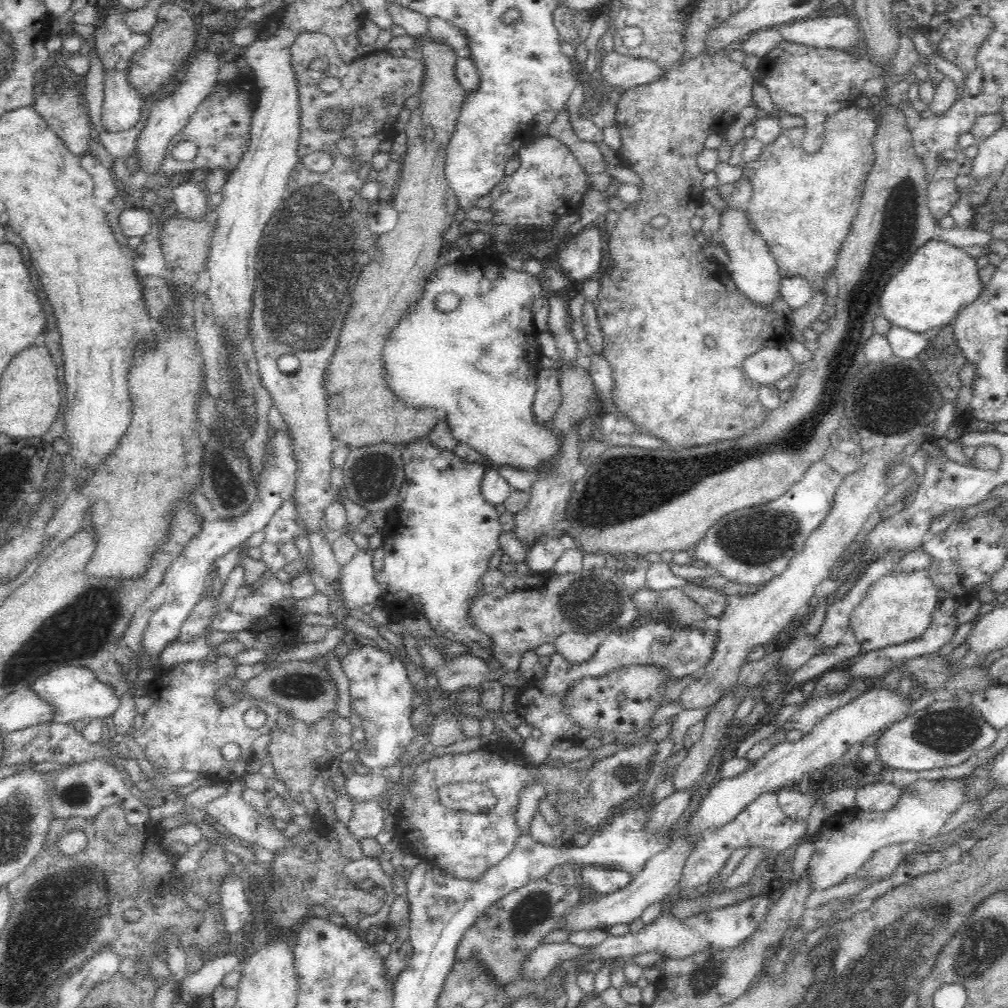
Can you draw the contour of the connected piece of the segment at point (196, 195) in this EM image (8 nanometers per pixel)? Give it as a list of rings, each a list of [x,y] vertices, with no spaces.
[[[190,179],[173,188],[177,213],[190,220],[198,220],[206,214],[208,192],[204,184],[195,184]]]

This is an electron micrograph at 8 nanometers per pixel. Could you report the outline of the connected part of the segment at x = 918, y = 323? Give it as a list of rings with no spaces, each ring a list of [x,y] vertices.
[[[941,238],[930,239],[886,284],[881,296],[881,313],[894,327],[911,332],[945,328],[958,316],[960,308],[973,304],[985,291],[978,270],[976,259],[967,249],[952,246]]]

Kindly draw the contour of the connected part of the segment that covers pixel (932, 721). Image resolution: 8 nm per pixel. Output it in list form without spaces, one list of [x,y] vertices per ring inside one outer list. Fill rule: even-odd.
[[[939,698],[924,710],[889,725],[877,739],[877,762],[891,769],[932,770],[964,764],[972,754],[988,750],[998,740],[999,728],[984,719],[971,699]]]

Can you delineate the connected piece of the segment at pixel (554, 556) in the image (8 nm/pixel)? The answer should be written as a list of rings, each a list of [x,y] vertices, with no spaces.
[[[542,538],[528,550],[524,561],[534,574],[547,574],[554,571],[556,562],[564,552],[560,538]]]

